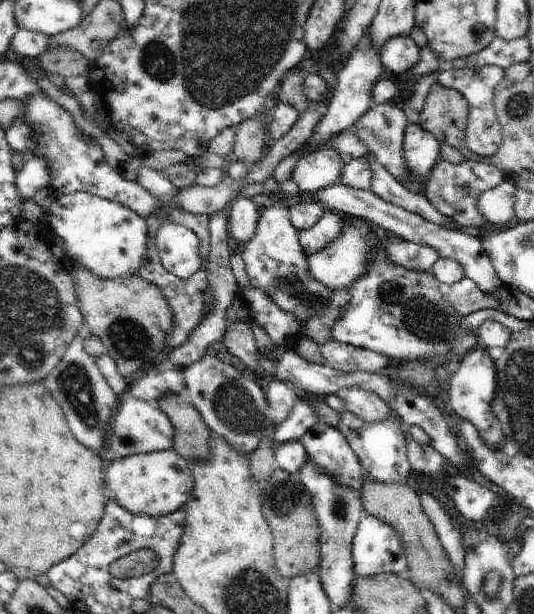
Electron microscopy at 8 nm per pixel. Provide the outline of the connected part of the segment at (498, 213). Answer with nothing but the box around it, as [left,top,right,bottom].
[478,180,517,224]

